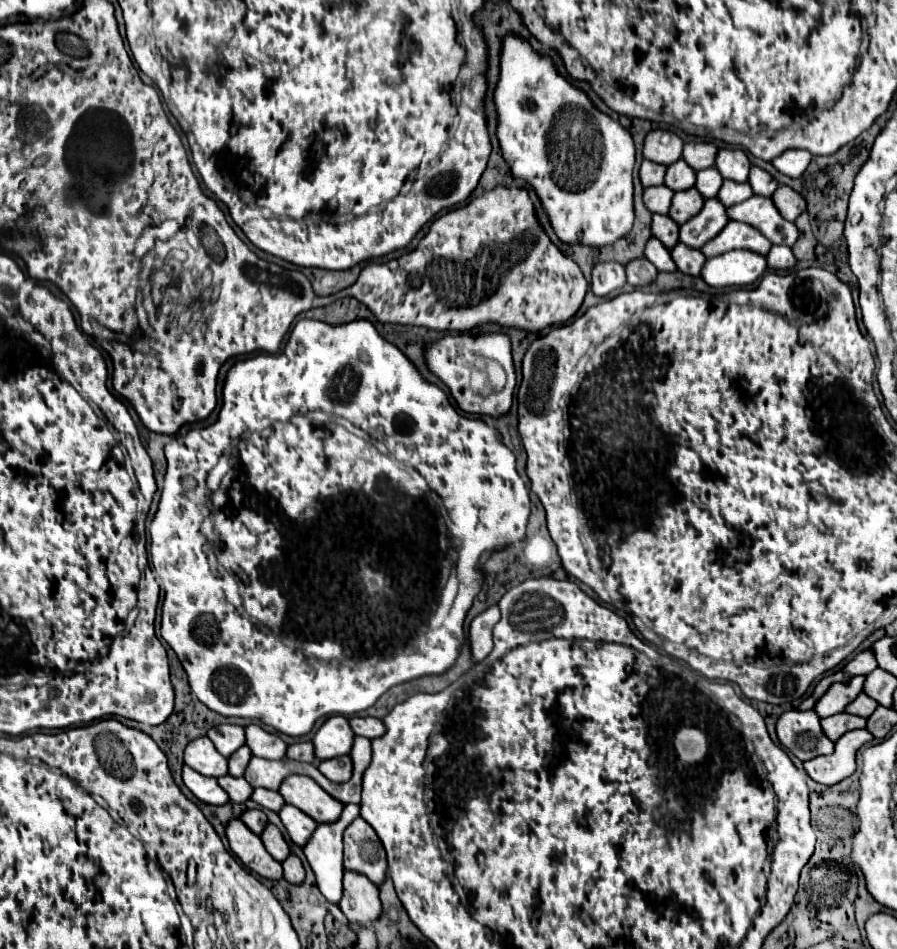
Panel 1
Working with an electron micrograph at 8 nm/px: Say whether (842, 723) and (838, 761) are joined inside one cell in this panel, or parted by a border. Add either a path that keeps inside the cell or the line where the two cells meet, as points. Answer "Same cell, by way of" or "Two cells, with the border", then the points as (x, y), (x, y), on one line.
Two cells, with the border (834, 742), (836, 742), (840, 737), (842, 737), (844, 733), (848, 733), (848, 731), (866, 728)

